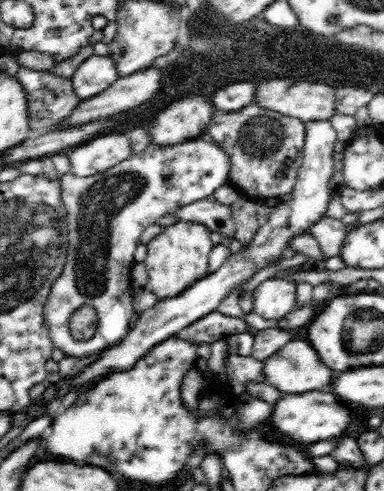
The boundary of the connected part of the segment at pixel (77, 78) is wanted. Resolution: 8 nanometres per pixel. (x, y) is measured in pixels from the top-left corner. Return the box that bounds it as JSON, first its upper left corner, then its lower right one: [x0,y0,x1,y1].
[71,53,121,100]

